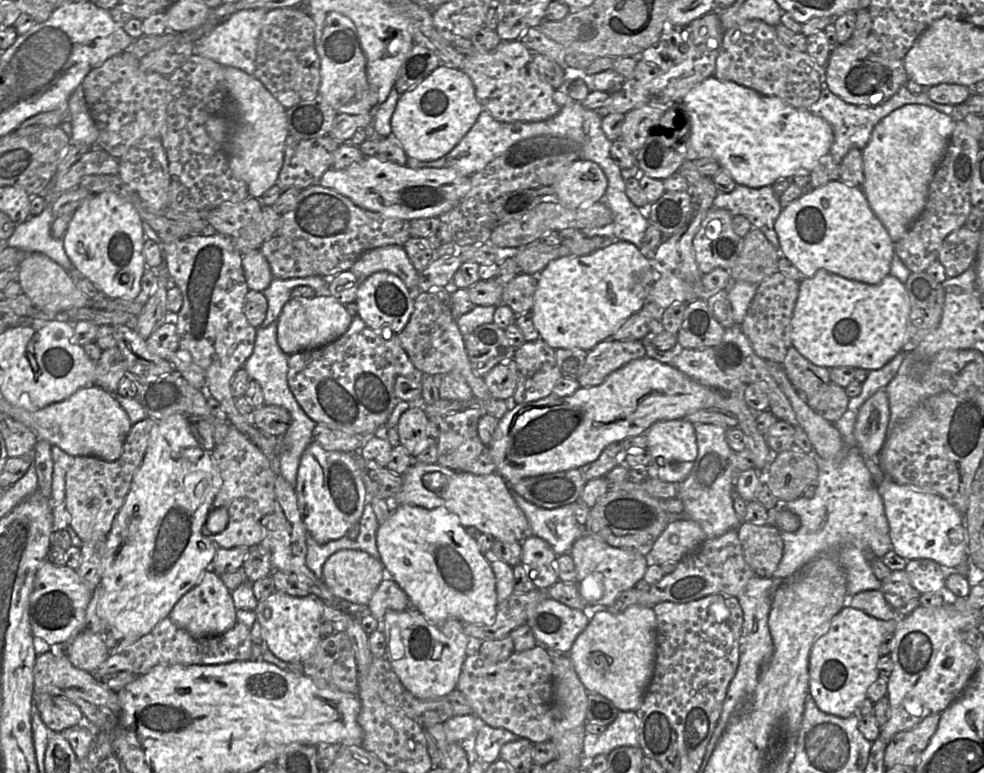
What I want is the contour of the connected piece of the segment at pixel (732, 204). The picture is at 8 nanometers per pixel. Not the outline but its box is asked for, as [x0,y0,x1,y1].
[713,185,782,249]

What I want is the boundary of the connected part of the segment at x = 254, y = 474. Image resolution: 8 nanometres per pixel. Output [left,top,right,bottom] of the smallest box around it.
[209,425,276,549]

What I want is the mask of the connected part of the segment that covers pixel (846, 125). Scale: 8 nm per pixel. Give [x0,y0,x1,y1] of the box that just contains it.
[809,67,954,165]

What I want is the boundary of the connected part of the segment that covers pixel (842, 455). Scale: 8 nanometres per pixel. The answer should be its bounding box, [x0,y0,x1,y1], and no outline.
[773,351,904,596]

